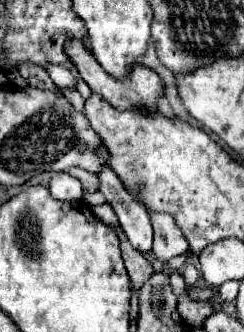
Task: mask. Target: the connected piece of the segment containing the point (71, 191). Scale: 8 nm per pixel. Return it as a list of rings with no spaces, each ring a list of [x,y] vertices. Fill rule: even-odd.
[[[54,173],[50,179],[50,193],[54,199],[60,201],[72,201],[72,199],[82,199],[82,185],[76,177],[68,173]]]

